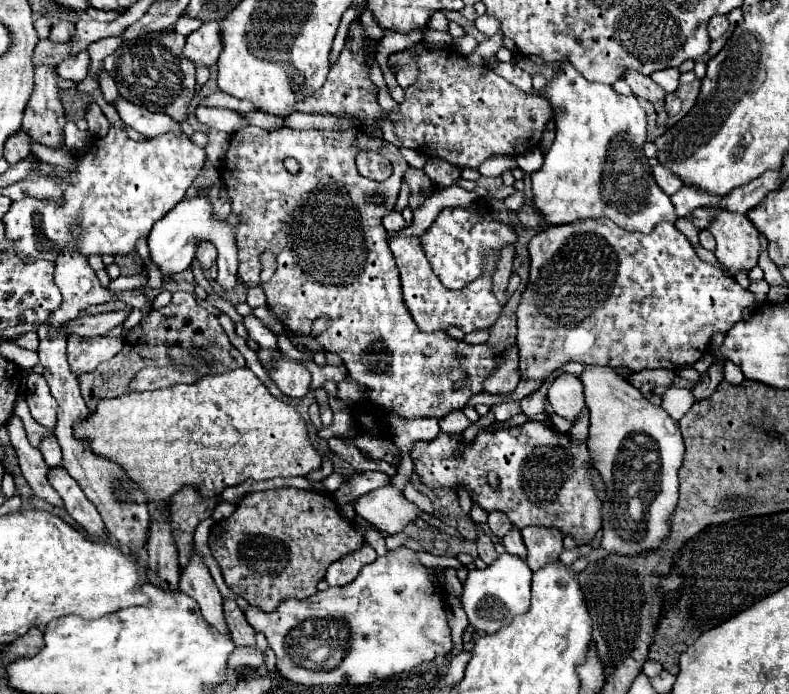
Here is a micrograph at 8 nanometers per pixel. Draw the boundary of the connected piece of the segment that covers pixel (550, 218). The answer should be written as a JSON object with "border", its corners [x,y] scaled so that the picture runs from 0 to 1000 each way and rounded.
{"border":[[[712,88],[712,99],[692,122],[692,137],[700,151],[712,154],[712,163],[705,169],[705,200],[689,223],[689,241],[674,252],[674,298],[689,313],[695,327],[733,316],[771,313],[793,333],[824,336],[837,318],[854,321],[859,316],[849,284],[831,267],[821,229],[814,220],[819,206],[819,163],[804,137],[791,140],[773,122],[743,117],[720,88]]]}

